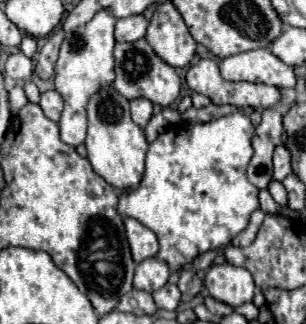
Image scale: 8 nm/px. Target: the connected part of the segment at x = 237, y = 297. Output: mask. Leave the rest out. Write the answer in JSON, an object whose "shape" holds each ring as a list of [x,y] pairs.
{"shape":[[[228,263],[212,265],[206,273],[204,285],[214,299],[230,307],[238,307],[254,297],[254,279],[248,269]]]}

